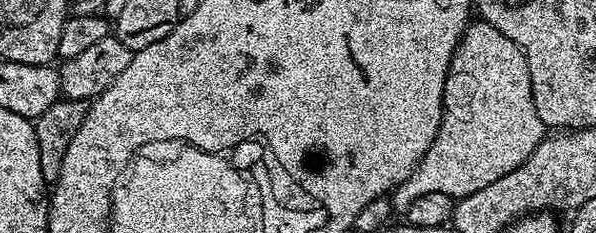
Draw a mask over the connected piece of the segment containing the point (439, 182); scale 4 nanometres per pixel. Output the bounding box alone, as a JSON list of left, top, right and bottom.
[391,19,547,211]

